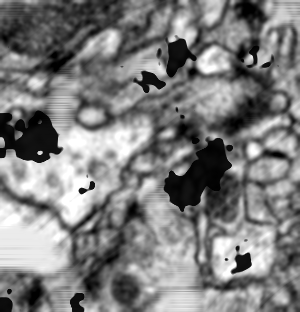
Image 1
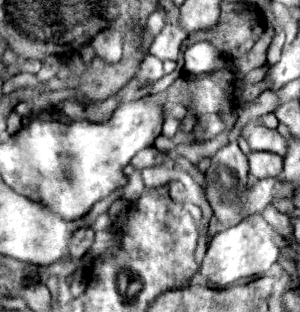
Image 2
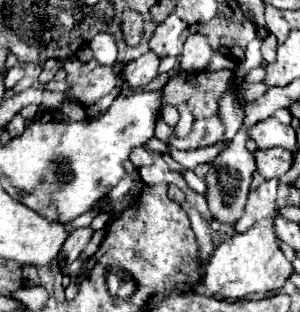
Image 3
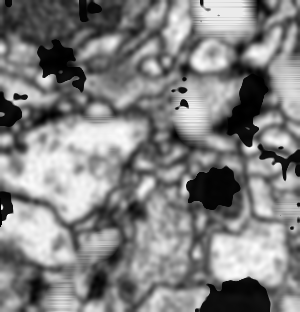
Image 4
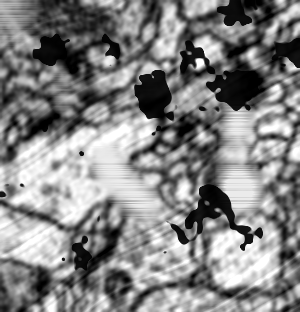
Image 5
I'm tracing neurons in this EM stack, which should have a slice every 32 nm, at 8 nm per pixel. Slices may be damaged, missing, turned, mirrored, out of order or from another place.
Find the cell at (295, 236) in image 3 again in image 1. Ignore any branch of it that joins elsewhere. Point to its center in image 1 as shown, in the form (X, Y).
(258, 211)

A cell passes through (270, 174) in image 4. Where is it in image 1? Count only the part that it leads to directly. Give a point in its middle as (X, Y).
(268, 169)

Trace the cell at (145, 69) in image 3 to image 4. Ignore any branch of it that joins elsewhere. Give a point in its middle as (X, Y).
(152, 67)

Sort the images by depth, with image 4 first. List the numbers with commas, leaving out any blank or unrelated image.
4, 1, 5, 2, 3

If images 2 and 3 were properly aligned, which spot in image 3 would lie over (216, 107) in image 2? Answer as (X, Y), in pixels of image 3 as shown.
(217, 109)

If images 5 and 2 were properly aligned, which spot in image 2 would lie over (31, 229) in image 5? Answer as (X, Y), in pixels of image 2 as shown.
(32, 217)

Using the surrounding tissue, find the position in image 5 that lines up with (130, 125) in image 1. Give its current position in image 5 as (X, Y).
(132, 122)

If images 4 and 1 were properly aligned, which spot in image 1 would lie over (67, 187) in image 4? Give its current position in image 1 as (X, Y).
(70, 189)

